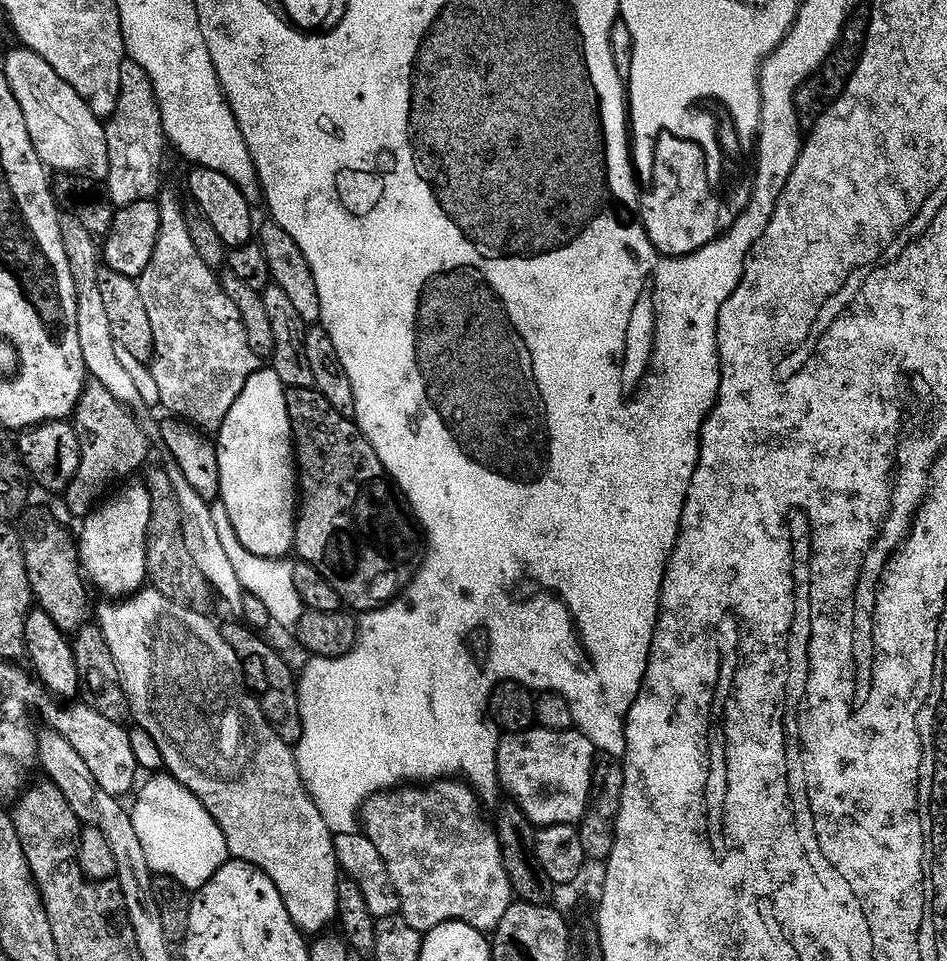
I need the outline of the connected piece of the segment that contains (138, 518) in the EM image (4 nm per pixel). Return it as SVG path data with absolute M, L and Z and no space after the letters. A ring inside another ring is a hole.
M144 482L132 483L125 483L119 491L112 494L117 496L109 495L103 503L83 517L81 524L84 525L80 528L80 536L78 535L79 562L83 571L87 579L92 579L108 598L131 597L139 593L146 584L150 494Z

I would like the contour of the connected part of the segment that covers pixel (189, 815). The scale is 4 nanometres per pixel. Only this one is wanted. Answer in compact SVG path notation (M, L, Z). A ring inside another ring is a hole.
M152 774L147 778L144 785L139 785L140 793L139 788L135 793L136 801L130 807L130 815L148 868L155 875L169 876L183 888L200 888L229 859L226 840L206 806L202 806L186 786L167 774Z

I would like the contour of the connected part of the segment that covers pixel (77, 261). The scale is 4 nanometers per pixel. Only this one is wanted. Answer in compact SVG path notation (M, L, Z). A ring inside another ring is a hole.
M64 214L60 218L60 229L66 246L66 258L70 262L70 270L76 283L76 305L78 306L78 340L82 342L82 356L87 375L95 383L106 386L118 402L129 406L141 403L138 386L123 368L116 357L116 341L112 339L112 327L106 318L106 306L102 302L102 290L98 290L98 274L102 267L102 256L98 251L97 241L78 222L74 214Z

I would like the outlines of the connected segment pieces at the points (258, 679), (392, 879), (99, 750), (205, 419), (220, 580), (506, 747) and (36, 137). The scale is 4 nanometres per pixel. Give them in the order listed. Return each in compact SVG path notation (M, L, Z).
M244 622L238 624L220 624L220 633L226 642L230 642L230 650L238 654L240 663L244 665L244 676L248 679L248 687L256 693L266 718L274 726L274 730L287 744L295 745L302 734L302 714L298 695L298 680L288 669L288 664L263 640L259 631L253 630Z
M441 778L423 786L397 786L372 796L362 809L362 832L377 847L389 882L397 894L398 915L418 930L428 932L447 920L461 920L488 934L513 904L512 887L502 866L498 838L484 825L476 809L477 793L463 779Z
M76 704L73 708L64 708L57 714L54 728L66 737L70 746L74 746L74 750L78 750L78 754L82 756L82 762L90 766L90 774L94 774L98 786L102 786L106 794L124 798L128 791L129 793L133 791L137 783L138 767L131 749L131 738L127 727L123 728L118 721L103 716L96 708Z
M164 186L161 187L158 193L156 205L158 206L158 238L154 242L154 254L150 254L150 262L143 274L138 278L138 283L142 294L142 303L146 305L146 314L150 317L150 330L154 330L154 346L152 347L150 367L154 374L154 383L158 386L159 407L168 411L165 413L186 420L201 430L209 430L208 428L218 430L222 426L230 406L234 406L234 398L238 398L238 394L242 394L242 386L246 386L246 378L250 378L250 374L254 374L257 368L261 367L262 360L261 357L254 354L254 350L250 350L250 342L246 338L246 330L242 326L242 314L238 314L238 306L224 292L221 277L217 275L213 268L206 266L206 262L202 262L202 258L198 255L198 250L194 250L194 242L190 238L190 230L186 230L186 218L184 217L182 200L176 197L174 189Z
M171 458L165 459L162 467L169 476L174 495L178 500L178 507L181 510L182 540L185 542L187 549L190 550L195 565L198 566L203 577L206 578L211 591L217 597L220 595L232 607L232 610L239 609L242 589L238 582L238 574L234 574L234 565L231 564L226 549L222 547L220 541L221 525L216 524L215 518L212 517L212 512L208 509L209 501L202 494L198 494L198 490L194 490L194 486L190 486L190 482L186 482L182 470L178 470L178 466Z
M533 726L521 732L505 731L496 751L496 778L501 789L509 792L511 803L517 804L534 826L546 824L576 824L584 815L594 781L592 766L594 749L590 738L575 727L566 730L550 730Z
M15 46L4 56L2 74L22 110L22 118L26 118L26 130L32 139L34 150L44 167L56 174L71 174L73 177L89 176L92 180L103 181L108 174L108 151L106 150L106 134L101 117L95 116L86 106L86 102L71 86L29 48Z

